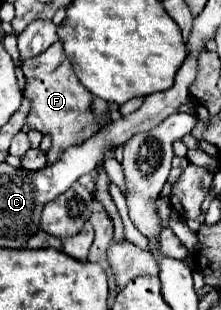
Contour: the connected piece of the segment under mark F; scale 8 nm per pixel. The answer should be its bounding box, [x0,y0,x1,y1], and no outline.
[22,41,98,165]

